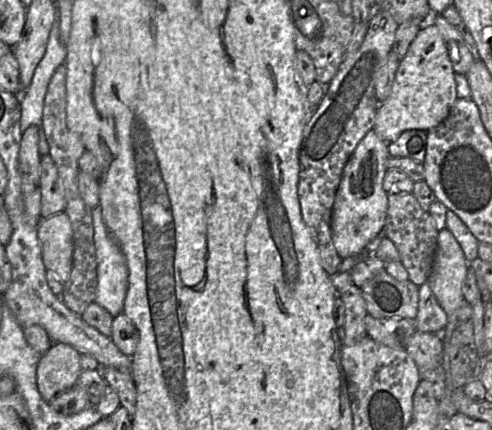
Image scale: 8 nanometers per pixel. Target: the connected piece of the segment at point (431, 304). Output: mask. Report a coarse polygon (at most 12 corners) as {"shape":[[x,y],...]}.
{"shape":[[427,282],[419,287],[417,331],[442,333],[447,314]]}

